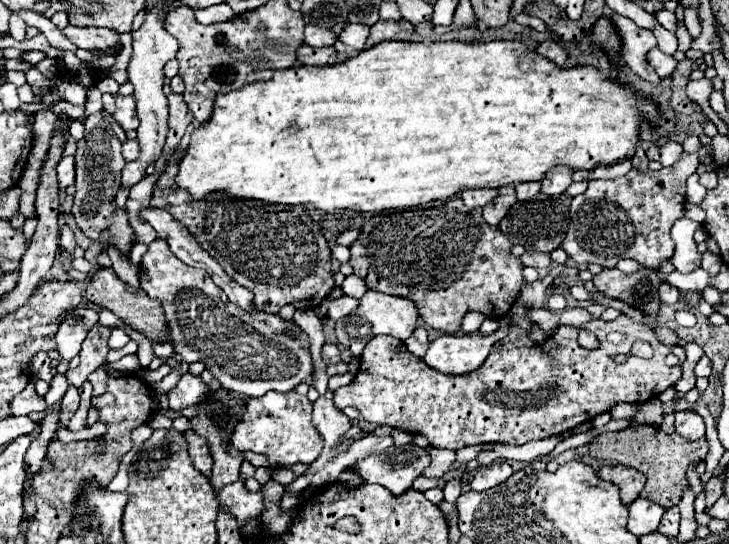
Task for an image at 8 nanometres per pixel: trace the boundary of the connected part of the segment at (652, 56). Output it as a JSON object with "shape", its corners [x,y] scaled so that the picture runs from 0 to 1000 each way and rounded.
{"shape":[[[897,86],[892,97],[889,97],[889,116],[897,123],[897,131],[903,134],[905,145],[914,145],[922,138],[922,131],[927,127],[930,112],[914,97],[908,97],[903,86]]]}

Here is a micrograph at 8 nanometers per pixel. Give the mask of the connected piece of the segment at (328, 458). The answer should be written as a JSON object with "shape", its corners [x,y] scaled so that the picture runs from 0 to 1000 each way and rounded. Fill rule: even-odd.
{"shape":[[[450,715],[439,733],[431,737],[428,778],[431,778],[431,785],[436,789],[436,796],[439,796],[442,807],[444,807],[444,825],[442,825],[439,840],[436,840],[428,855],[422,855],[422,866],[414,869],[414,873],[409,873],[409,877],[395,892],[392,906],[398,906],[398,910],[409,910],[409,906],[414,906],[414,903],[422,899],[422,895],[444,895],[444,888],[461,884],[464,873],[466,873],[466,866],[477,862],[480,855],[491,851],[494,844],[499,844],[499,840],[505,840],[505,836],[519,836],[519,833],[524,833],[529,822],[538,818],[535,800],[524,800],[524,803],[516,803],[516,800],[513,800],[513,803],[499,803],[499,807],[488,807],[488,811],[472,807],[472,796],[483,785],[483,778],[480,778],[480,770],[477,770],[466,752],[461,752],[461,744],[458,744],[458,726],[455,726],[453,715]]]}

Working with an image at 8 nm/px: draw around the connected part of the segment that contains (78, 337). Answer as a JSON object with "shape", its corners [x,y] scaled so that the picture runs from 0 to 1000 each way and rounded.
{"shape":[[[104,564],[88,579],[77,612],[77,642],[85,660],[96,664],[107,653],[112,627],[126,597],[134,594],[134,575],[129,568]]]}

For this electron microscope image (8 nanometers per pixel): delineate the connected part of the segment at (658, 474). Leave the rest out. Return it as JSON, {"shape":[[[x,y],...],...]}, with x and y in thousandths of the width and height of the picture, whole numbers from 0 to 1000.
{"shape":[[[881,781],[878,789],[856,789],[856,792],[842,792],[842,796],[823,796],[809,814],[812,840],[848,847],[853,855],[861,855],[861,858],[883,869],[886,895],[878,906],[878,914],[892,917],[914,936],[933,925],[938,903],[944,899],[944,881],[941,881],[944,855],[951,847],[966,847],[970,831],[971,813],[967,803],[955,814],[944,814],[941,807],[936,807],[927,796],[922,796],[922,800],[908,796],[905,785],[897,785],[897,781]]]}

